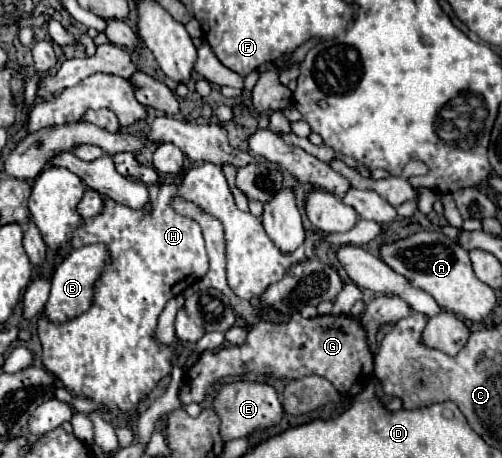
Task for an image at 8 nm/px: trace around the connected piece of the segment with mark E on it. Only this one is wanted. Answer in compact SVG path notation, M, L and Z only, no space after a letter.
M244 381L222 385L214 399L214 411L222 421L220 435L224 441L250 437L254 431L264 431L268 427L274 427L280 423L284 413L274 387L264 383L244 383Z

